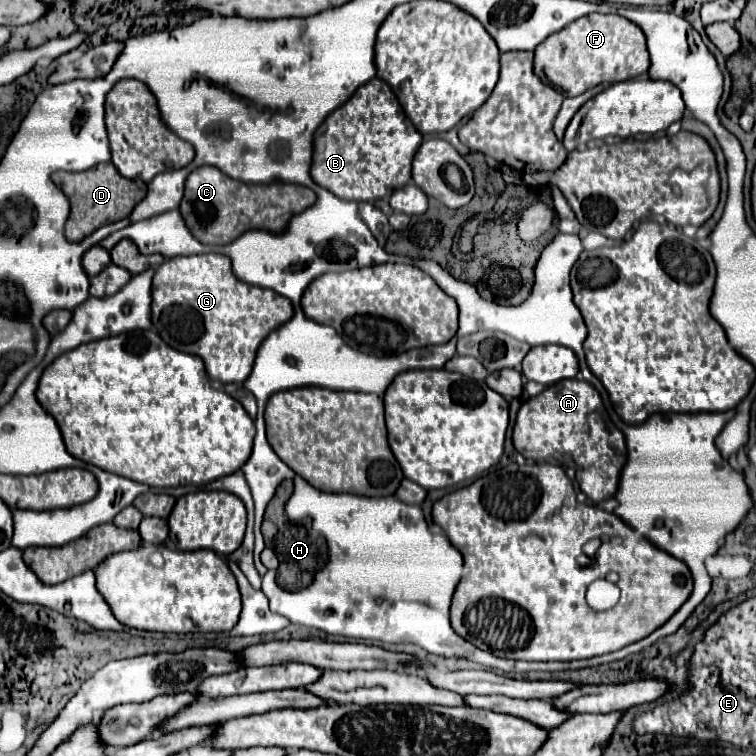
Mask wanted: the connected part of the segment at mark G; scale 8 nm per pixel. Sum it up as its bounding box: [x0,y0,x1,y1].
[151,254,293,382]

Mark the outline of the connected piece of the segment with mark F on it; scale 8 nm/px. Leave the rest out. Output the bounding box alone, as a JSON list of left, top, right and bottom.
[533,14,651,96]

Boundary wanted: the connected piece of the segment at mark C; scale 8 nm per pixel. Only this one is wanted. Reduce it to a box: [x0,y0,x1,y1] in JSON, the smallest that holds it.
[179,166,315,246]

